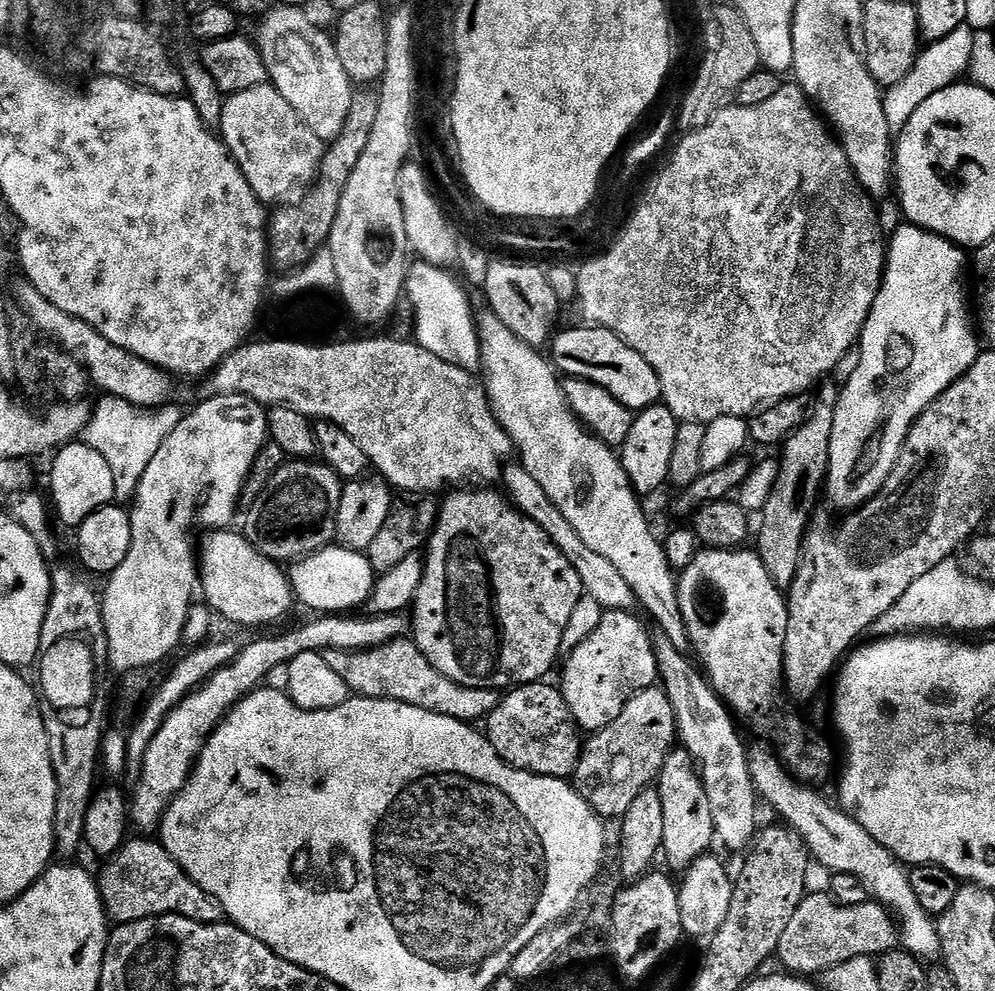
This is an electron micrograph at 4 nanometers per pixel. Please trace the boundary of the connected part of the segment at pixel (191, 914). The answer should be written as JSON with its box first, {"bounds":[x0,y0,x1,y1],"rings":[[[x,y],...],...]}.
{"bounds":[98,838,225,924],"rings":[[[152,838],[129,839],[98,872],[98,889],[104,910],[116,924],[129,924],[151,916],[181,916],[203,924],[218,924],[225,919],[218,906],[198,882],[194,882],[170,858],[164,845]]]}

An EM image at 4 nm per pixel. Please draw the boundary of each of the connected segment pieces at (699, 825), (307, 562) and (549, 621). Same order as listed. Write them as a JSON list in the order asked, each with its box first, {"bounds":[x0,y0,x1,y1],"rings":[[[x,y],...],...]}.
[{"bounds":[658,750,716,874],"rings":[[[683,750],[669,752],[658,777],[658,791],[662,798],[662,838],[664,839],[662,856],[663,859],[668,859],[669,866],[673,868],[671,871],[680,874],[683,873],[685,868],[689,868],[698,857],[705,855],[711,849],[708,847],[711,846],[712,842],[714,843],[714,837],[716,836],[713,815],[706,798],[706,790],[703,789],[703,782],[700,780],[695,762],[688,752]]]},{"bounds":[290,546,377,614],"rings":[[[339,546],[323,548],[313,556],[295,561],[291,568],[290,583],[295,599],[313,608],[316,614],[348,614],[363,609],[376,584],[377,573],[372,571],[367,555]]]},{"bounds":[410,486,585,690],"rings":[[[468,486],[463,490],[449,491],[447,493],[449,496],[440,500],[440,513],[432,535],[428,537],[426,551],[422,556],[424,573],[422,582],[418,586],[416,599],[413,600],[410,609],[410,632],[416,641],[418,650],[422,650],[422,654],[428,659],[430,666],[434,666],[434,670],[446,674],[446,678],[450,678],[461,688],[511,690],[519,684],[535,684],[543,681],[547,677],[544,675],[555,666],[556,659],[558,659],[558,664],[562,656],[562,634],[566,634],[566,625],[570,623],[570,614],[574,610],[574,606],[578,606],[580,597],[585,595],[585,591],[574,566],[570,566],[566,554],[562,554],[562,550],[558,550],[558,546],[554,546],[554,542],[550,542],[546,530],[542,530],[542,526],[538,526],[534,521],[521,514],[518,509],[512,507],[499,491],[497,491],[498,493],[488,491],[492,490],[484,486]]]}]

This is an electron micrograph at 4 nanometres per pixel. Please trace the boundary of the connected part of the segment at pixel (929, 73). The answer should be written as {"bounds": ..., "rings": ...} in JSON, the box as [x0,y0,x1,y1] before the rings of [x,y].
{"bounds":[883,24,974,134],"rings":[[[965,24],[946,38],[929,43],[917,56],[910,74],[884,92],[883,109],[886,110],[887,122],[894,134],[899,134],[905,128],[911,115],[926,99],[957,83],[967,73],[971,51],[974,50],[973,34],[972,29]]]}

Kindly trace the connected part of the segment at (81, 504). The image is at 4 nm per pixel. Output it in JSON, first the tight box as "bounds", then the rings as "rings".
{"bounds":[48,442,116,530],"rings":[[[73,442],[63,445],[52,458],[52,477],[48,480],[52,487],[50,504],[54,509],[54,516],[66,527],[72,528],[71,530],[79,529],[80,524],[90,518],[90,514],[94,514],[99,508],[109,507],[116,500],[114,473],[110,471],[106,458],[102,458],[102,454],[98,454],[98,450],[94,450],[89,444]]]}

